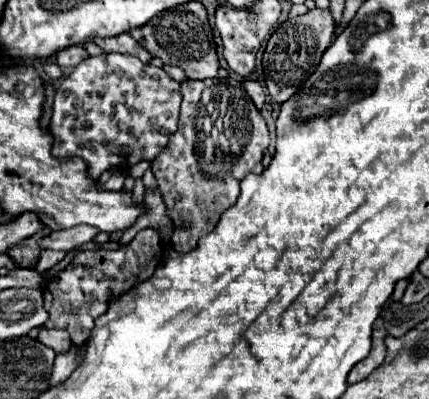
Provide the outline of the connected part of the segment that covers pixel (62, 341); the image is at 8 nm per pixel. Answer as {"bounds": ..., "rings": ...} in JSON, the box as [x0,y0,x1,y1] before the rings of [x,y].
{"bounds":[38,328,74,354],"rings":[[[42,328],[40,334],[38,334],[38,340],[44,346],[50,346],[56,354],[64,354],[64,352],[68,352],[74,346],[72,340],[70,340],[70,334],[66,330],[48,330],[48,328]]]}

